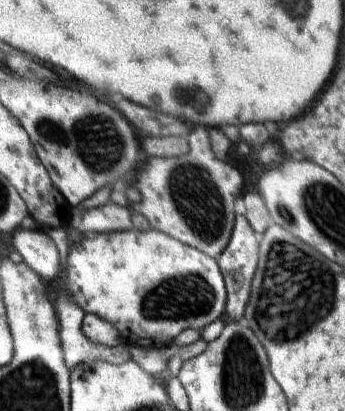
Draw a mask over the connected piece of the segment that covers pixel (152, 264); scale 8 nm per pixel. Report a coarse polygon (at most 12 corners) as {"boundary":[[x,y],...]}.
{"boundary":[[86,234],[69,301],[128,346],[225,313],[216,260],[169,235]]}

